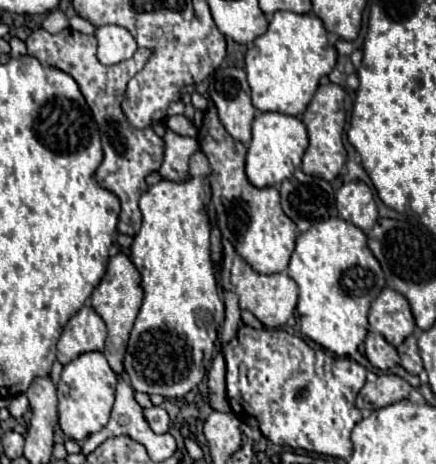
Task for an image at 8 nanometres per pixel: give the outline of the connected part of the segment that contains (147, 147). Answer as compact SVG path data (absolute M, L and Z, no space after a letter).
M38 28L26 38L26 46L28 46L28 54L36 56L42 66L52 66L70 74L76 80L78 88L82 90L92 110L92 116L98 124L102 148L104 148L104 160L96 170L96 180L102 188L114 192L122 202L122 212L118 218L118 232L126 236L136 236L142 226L138 200L142 192L148 188L144 178L150 172L156 172L162 164L162 138L156 136L152 128L134 130L134 126L130 126L130 122L126 120L126 114L122 112L122 102L124 102L126 84L130 76L135 76L136 72L142 70L142 66L150 60L152 50L138 48L130 60L124 60L122 64L114 64L114 66L104 66L96 58L96 38L80 34L72 28L66 28L58 34L50 34L44 28Z

